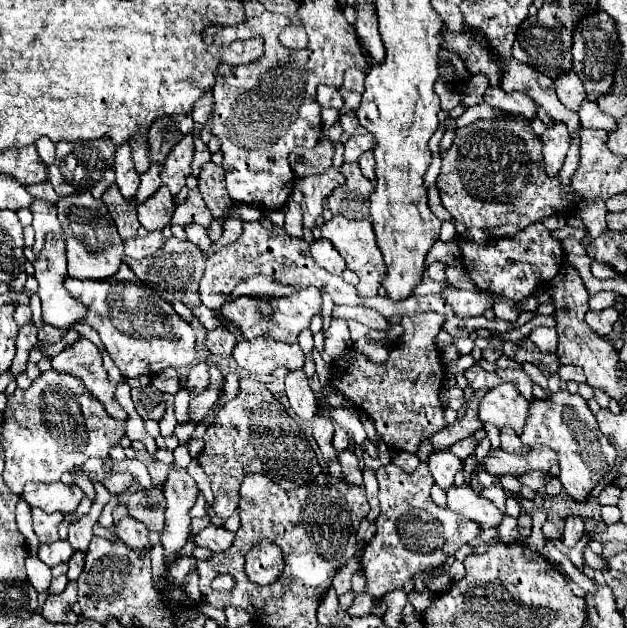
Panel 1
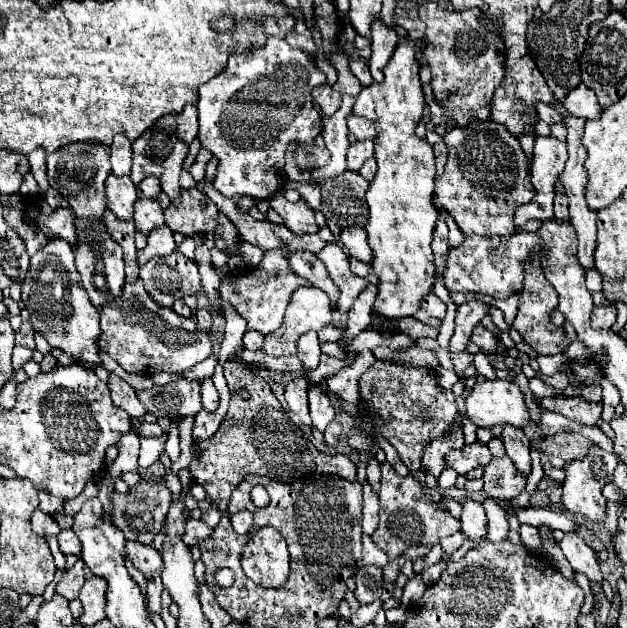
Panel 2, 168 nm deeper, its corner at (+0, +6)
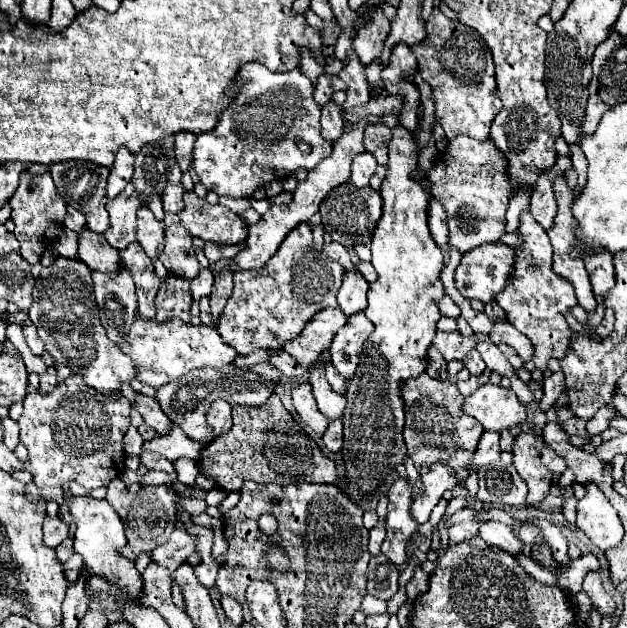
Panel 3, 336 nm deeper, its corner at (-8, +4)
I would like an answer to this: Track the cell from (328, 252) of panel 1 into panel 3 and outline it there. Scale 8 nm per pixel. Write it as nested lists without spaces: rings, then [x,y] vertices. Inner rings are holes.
[[[344,271],[344,283],[338,291],[338,305],[344,315],[352,315],[366,309],[366,293],[370,283],[360,271]]]

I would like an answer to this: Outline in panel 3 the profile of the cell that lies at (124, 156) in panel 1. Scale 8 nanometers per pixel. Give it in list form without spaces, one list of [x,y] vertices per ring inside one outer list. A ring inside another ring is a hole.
[[[128,183],[128,187],[116,197],[108,199],[106,209],[110,213],[110,227],[106,229],[106,241],[124,249],[136,239],[136,211],[140,209],[140,199],[136,199],[136,189]]]

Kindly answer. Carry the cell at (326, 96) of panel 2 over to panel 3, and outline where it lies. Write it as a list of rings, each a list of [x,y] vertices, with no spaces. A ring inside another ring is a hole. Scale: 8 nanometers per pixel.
[[[334,101],[326,103],[322,107],[322,135],[324,135],[324,139],[334,143],[342,135],[342,125],[344,125],[342,107]]]

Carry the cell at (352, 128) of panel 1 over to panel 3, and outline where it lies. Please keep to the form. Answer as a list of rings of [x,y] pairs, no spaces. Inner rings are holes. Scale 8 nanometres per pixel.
[[[368,123],[364,129],[364,145],[380,165],[388,163],[388,143],[392,139],[392,131],[384,123]]]

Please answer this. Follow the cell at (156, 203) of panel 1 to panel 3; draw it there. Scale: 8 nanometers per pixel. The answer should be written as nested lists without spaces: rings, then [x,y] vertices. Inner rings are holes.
[[[148,207],[138,209],[136,239],[144,247],[144,251],[146,251],[146,255],[150,259],[156,259],[158,253],[162,251],[162,247],[164,247],[164,231],[166,231],[166,225],[162,221],[158,221]]]

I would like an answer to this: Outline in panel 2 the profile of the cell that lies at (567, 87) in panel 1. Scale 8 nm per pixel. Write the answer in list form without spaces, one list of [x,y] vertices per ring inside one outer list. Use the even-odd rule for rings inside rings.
[[[580,83],[572,93],[568,93],[568,97],[564,99],[564,107],[572,117],[580,117],[586,121],[596,119],[602,113],[602,107],[598,105],[596,95],[584,83]]]

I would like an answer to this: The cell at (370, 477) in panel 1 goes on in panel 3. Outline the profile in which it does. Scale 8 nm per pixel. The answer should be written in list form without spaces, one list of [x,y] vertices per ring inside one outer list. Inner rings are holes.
[[[378,521],[372,529],[370,529],[370,543],[368,543],[368,549],[372,555],[378,555],[380,553],[380,545],[386,537],[386,527],[384,527],[384,521]]]

